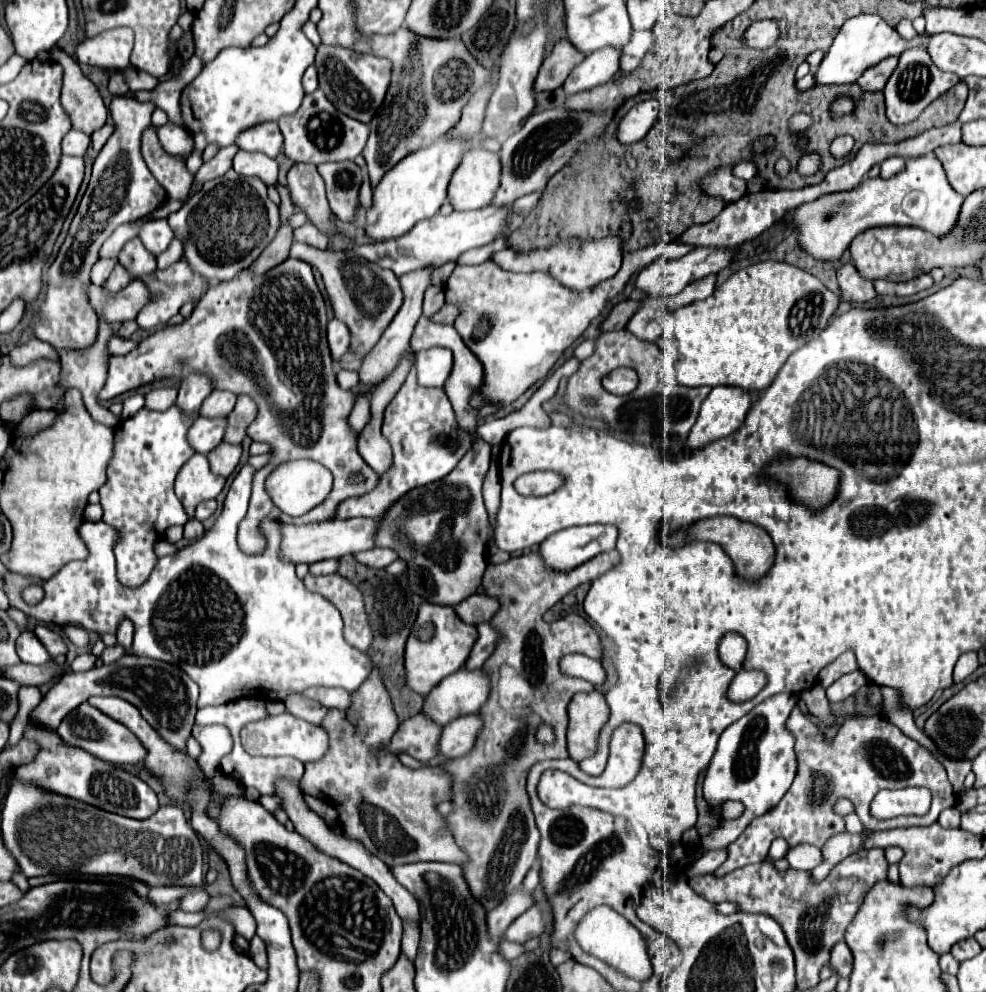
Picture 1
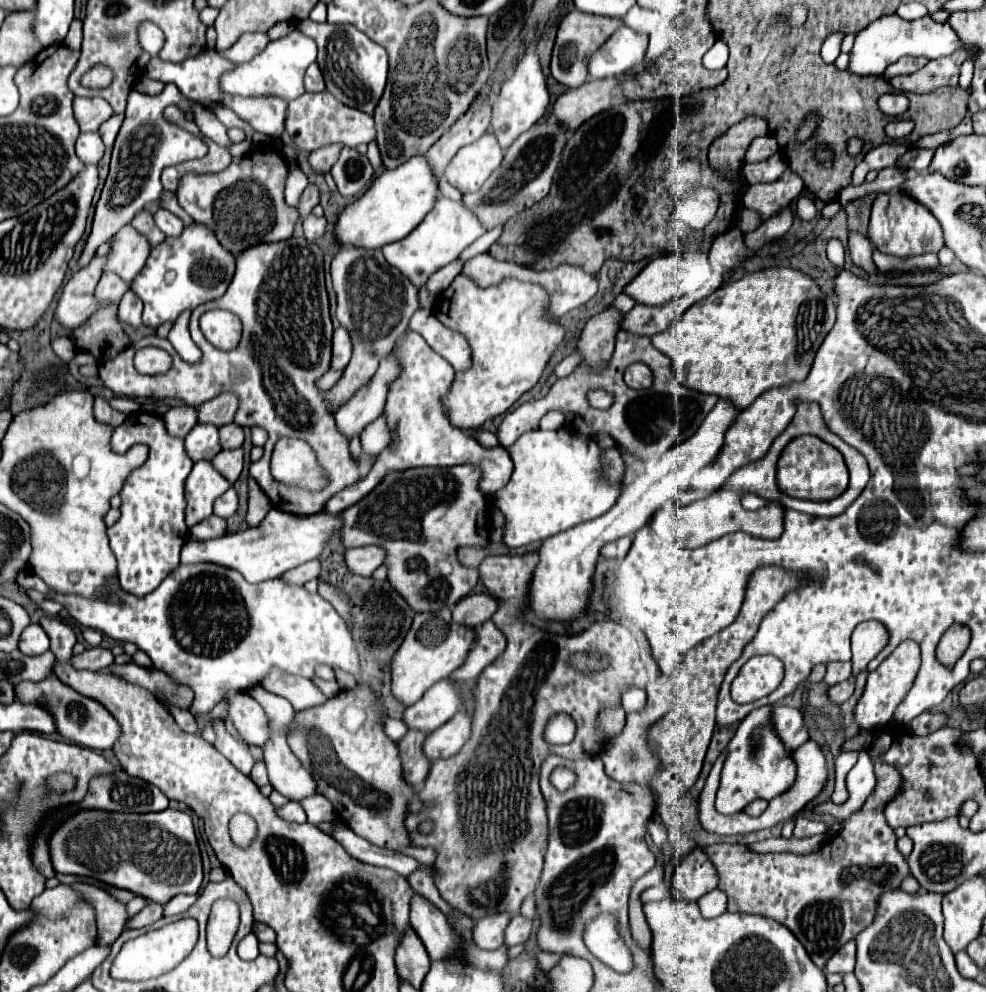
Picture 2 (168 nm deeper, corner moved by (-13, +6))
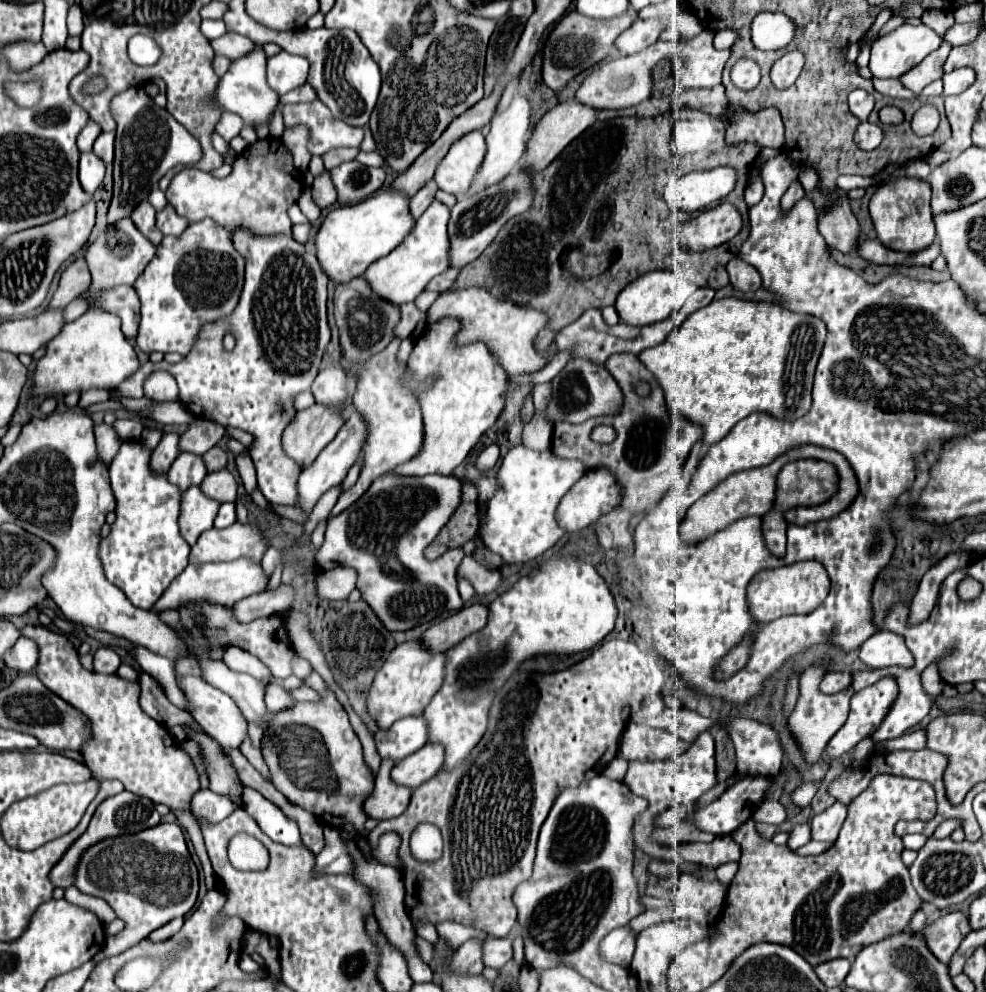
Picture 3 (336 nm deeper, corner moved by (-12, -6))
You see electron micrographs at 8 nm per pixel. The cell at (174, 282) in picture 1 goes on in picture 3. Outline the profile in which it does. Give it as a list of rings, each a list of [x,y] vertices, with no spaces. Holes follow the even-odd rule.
[[[206,218],[190,224],[180,236],[164,236],[156,256],[134,282],[142,302],[142,320],[136,342],[146,354],[158,350],[186,356],[204,322],[228,316],[240,298],[244,260],[234,250],[226,228]]]

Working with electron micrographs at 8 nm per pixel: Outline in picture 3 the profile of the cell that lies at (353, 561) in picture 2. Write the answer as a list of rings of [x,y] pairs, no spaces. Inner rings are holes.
[[[336,566],[334,570],[318,574],[318,596],[326,600],[346,600],[356,588],[358,574],[354,568]]]

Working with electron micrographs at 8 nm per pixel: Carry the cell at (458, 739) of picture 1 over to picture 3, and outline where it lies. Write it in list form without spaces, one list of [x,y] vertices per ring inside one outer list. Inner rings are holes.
[[[426,744],[418,752],[402,758],[394,766],[392,780],[414,790],[422,782],[426,782],[434,774],[438,774],[442,770],[442,766],[444,766],[444,746],[442,744]]]

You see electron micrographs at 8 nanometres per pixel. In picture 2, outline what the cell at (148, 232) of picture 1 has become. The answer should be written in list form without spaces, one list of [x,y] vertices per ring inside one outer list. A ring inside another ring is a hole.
[[[159,208],[155,212],[155,224],[159,226],[159,230],[165,236],[175,236],[175,234],[179,234],[179,230],[183,230],[183,220],[179,220],[173,212],[169,212],[165,208]]]

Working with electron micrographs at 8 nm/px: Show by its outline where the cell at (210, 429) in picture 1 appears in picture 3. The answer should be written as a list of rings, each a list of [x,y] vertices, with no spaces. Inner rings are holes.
[[[180,452],[174,464],[168,470],[168,480],[174,482],[180,490],[188,490],[194,484],[200,484],[208,474],[204,458],[190,452]]]

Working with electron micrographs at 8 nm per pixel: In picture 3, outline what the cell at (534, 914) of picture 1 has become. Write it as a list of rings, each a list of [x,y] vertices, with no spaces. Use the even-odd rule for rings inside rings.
[[[490,938],[484,944],[484,964],[490,968],[502,968],[512,960],[512,940],[510,938]]]

